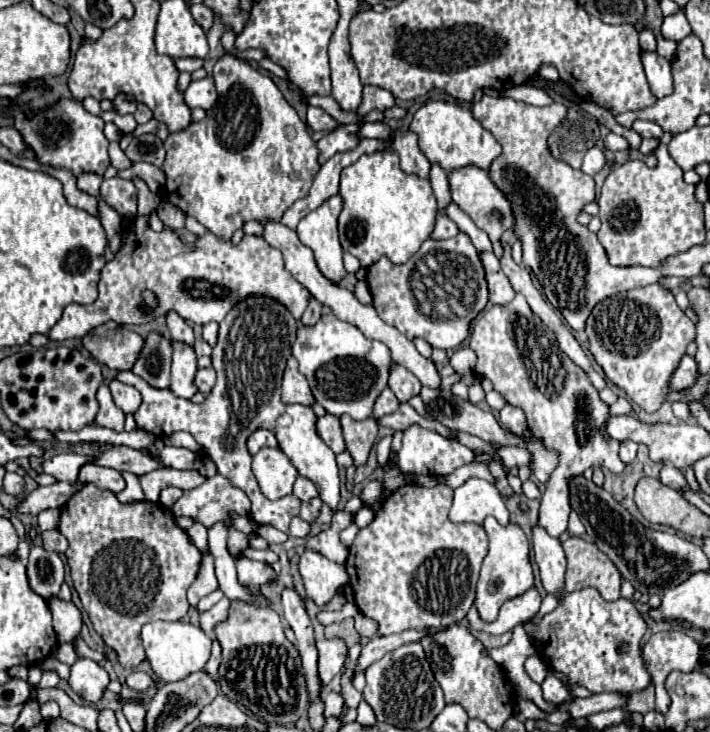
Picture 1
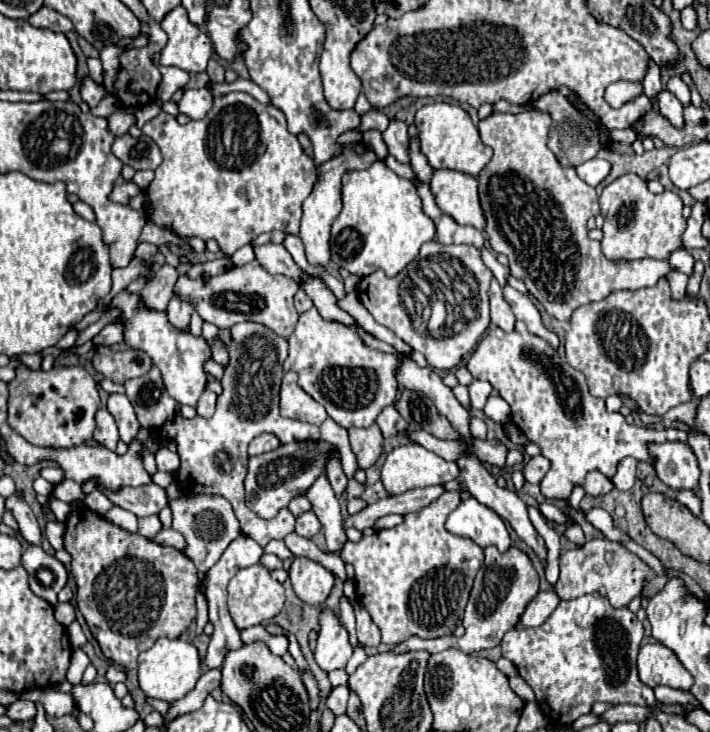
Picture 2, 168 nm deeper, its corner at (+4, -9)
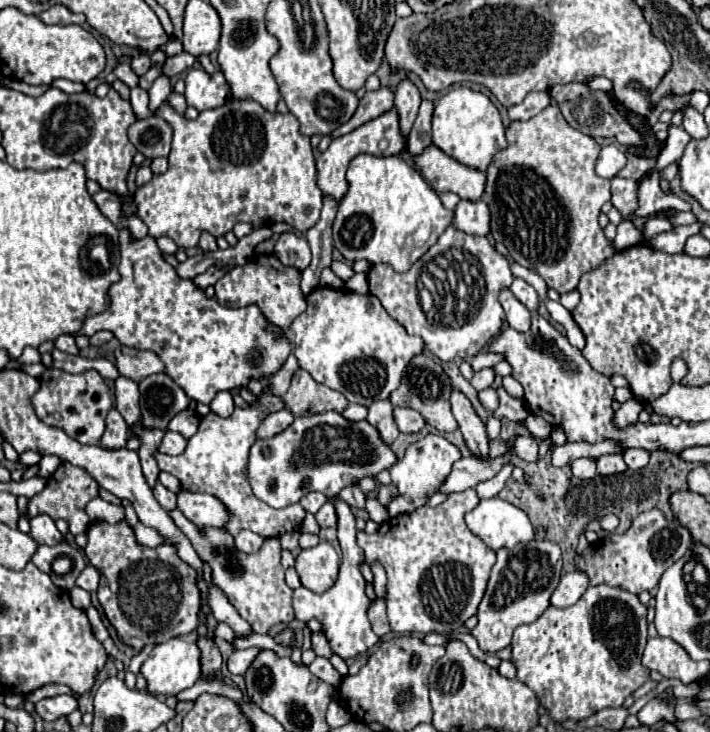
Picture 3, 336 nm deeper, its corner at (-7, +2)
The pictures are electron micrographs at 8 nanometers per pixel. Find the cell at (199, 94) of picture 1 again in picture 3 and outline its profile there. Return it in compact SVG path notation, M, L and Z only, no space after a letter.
M189 70L185 84L187 84L185 90L187 104L195 106L199 112L219 108L229 100L227 80L221 72L207 74L205 70Z

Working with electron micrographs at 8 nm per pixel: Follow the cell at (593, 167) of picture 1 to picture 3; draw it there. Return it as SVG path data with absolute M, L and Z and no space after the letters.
M613 144L603 146L597 158L597 174L603 178L613 178L625 166L625 162L627 162L625 152L621 152L617 146Z

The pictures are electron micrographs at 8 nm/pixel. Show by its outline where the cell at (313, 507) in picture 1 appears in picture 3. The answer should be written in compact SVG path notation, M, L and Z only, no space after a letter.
M327 500L321 508L319 508L319 512L315 514L315 520L317 520L317 524L321 526L321 528L327 528L327 526L337 526L337 516L335 516L335 508L333 508L333 504Z

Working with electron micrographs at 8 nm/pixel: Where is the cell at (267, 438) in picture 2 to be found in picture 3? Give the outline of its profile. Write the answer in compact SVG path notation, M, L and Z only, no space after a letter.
M279 410L275 414L269 414L261 422L261 426L257 430L257 438L271 438L271 436L287 430L291 426L291 422L293 422L293 414L289 410Z

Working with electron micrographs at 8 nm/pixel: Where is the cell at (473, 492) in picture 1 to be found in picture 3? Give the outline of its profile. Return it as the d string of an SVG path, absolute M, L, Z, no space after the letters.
M487 498L465 514L467 528L479 536L491 550L513 548L521 542L533 540L533 526L523 510L501 500Z

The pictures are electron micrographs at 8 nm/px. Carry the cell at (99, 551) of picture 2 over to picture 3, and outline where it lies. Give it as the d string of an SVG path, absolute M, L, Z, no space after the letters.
M95 520L87 528L85 554L91 566L95 566L97 572L101 574L97 598L101 602L107 620L117 630L123 644L139 652L147 644L159 644L163 640L169 640L171 636L187 636L195 632L201 614L201 590L197 586L197 570L179 558L175 544L145 548L137 542L133 528L125 520L117 524Z

